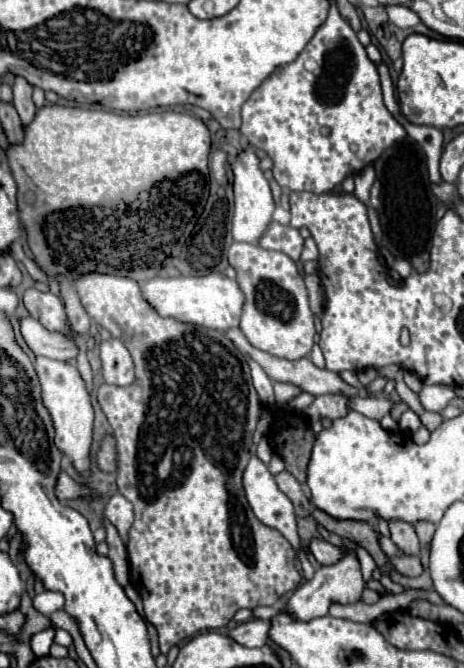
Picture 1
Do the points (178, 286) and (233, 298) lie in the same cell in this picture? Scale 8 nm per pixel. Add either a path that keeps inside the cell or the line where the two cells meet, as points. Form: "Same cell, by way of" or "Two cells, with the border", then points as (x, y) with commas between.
Same cell, by way of (206, 296)

